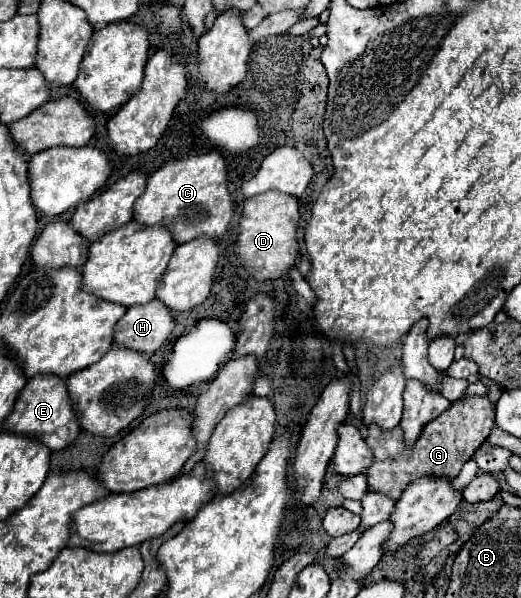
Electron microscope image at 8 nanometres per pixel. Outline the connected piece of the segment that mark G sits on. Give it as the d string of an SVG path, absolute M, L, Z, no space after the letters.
M464 396L452 402L448 410L444 410L438 418L430 420L422 428L418 440L412 446L404 444L402 426L382 430L380 426L370 424L366 434L366 442L374 452L374 464L366 472L370 490L384 492L398 500L404 488L410 482L418 480L420 476L456 478L464 462L470 460L474 452L484 444L492 426L494 426L494 402L488 396Z

